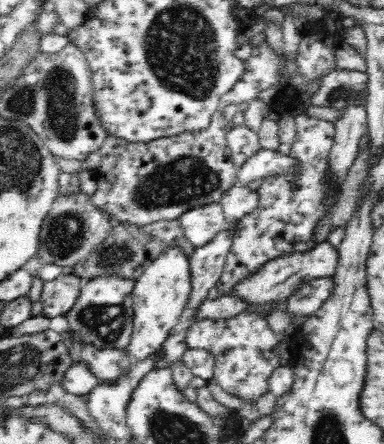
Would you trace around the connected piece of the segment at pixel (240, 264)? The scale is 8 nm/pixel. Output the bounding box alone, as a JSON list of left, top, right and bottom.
[216,113,340,293]

